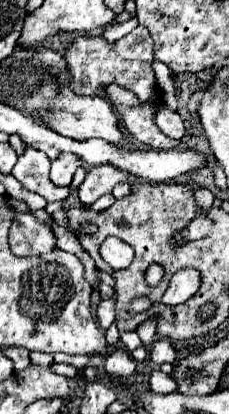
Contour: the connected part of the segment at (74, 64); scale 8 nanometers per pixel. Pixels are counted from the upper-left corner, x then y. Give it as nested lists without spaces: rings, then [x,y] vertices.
[[[137,26],[131,34],[123,36],[117,42],[109,42],[101,36],[77,36],[65,50],[63,58],[67,58],[67,70],[63,74],[57,74],[59,86],[71,86],[75,94],[81,96],[95,96],[103,92],[109,84],[119,84],[127,90],[131,90],[141,102],[153,102],[155,104],[155,124],[157,128],[169,136],[169,138],[183,138],[185,126],[177,112],[169,110],[167,104],[161,102],[161,92],[157,86],[157,78],[153,72],[153,42],[145,26]]]

